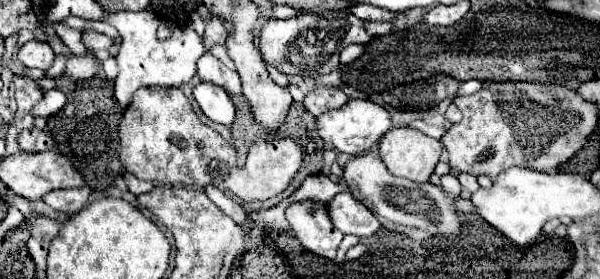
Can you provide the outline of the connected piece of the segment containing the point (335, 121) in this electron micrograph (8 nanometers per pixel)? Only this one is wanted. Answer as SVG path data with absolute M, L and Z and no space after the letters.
M348 100L344 106L336 108L336 110L328 110L320 116L320 122L318 122L320 130L320 138L334 146L338 152L342 154L348 154L348 156L356 156L356 154L362 154L362 152L368 152L390 128L394 128L388 112L374 104L374 102L368 102L368 100Z

